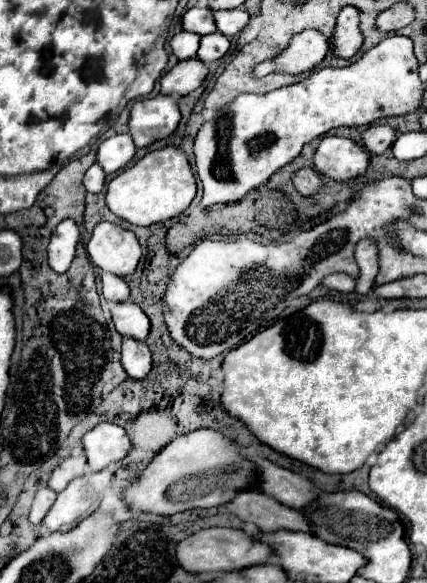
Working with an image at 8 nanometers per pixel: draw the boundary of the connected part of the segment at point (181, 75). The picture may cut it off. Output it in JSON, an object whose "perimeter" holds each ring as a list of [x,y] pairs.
{"perimeter":[[[182,60],[160,80],[162,94],[170,96],[188,96],[194,92],[206,78],[208,68],[200,60]]]}

